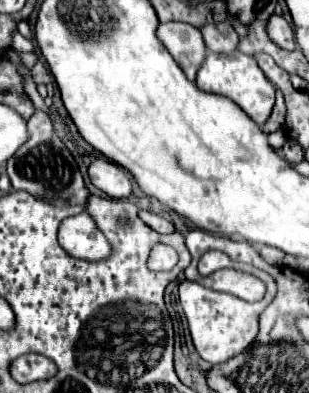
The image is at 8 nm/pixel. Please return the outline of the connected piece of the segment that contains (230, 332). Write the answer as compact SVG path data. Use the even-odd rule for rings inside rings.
M206 251L200 257L200 263L198 263L200 275L210 275L218 269L236 269L236 271L256 275L258 279L262 279L266 283L266 295L264 295L262 303L246 303L246 301L242 301L242 299L238 299L230 293L220 293L220 291L214 291L214 289L206 289L200 283L194 283L194 281L188 281L188 279L184 279L180 283L180 305L182 305L184 315L188 319L188 327L190 327L194 347L196 347L198 355L212 365L226 363L228 359L246 351L256 341L258 317L270 305L270 301L274 299L274 293L276 293L274 279L268 273L264 273L260 269L254 269L252 265L230 261L230 257L226 257L226 253L222 253L222 251Z

